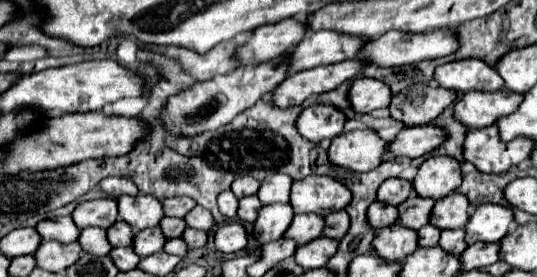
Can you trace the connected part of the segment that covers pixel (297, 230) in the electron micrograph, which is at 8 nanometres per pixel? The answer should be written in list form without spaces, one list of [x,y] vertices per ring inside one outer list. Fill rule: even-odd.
[[[306,213],[306,215],[296,215],[284,237],[292,237],[298,245],[304,245],[316,237],[320,237],[324,231],[324,217],[316,213]]]

